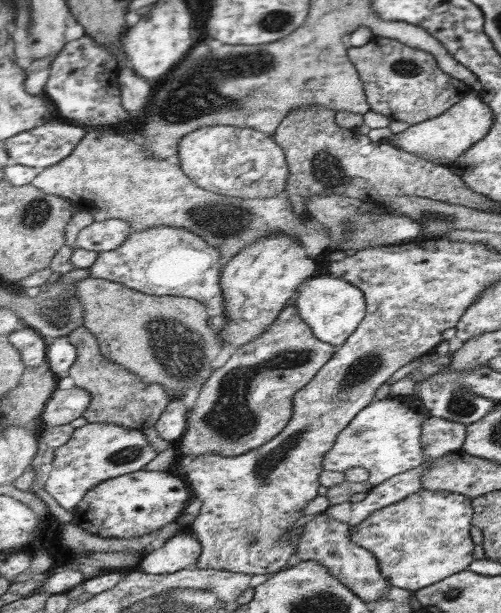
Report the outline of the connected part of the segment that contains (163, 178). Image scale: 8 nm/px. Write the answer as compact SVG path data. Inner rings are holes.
M88 133L72 155L63 162L40 170L30 185L39 187L44 193L67 198L75 204L97 211L97 218L100 221L125 219L133 225L135 231L146 231L161 225L185 227L194 231L196 235L203 236L208 243L214 244L222 251L222 271L229 261L232 261L245 247L256 243L259 238L268 237L272 233L287 233L298 238L306 233L306 221L295 212L291 200L285 196L242 199L218 195L200 187L181 166L151 155L143 147L142 143L120 135Z

